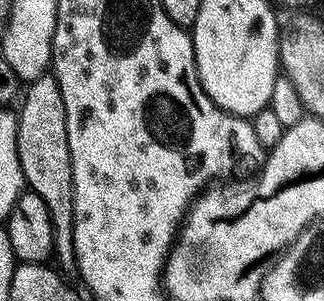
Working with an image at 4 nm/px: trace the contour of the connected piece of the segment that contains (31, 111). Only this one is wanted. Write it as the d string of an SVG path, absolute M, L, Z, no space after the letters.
M52 74L28 81L21 108L17 112L17 149L19 166L23 170L28 191L39 194L47 205L53 223L53 256L65 268L72 269L73 219L75 218L75 186L71 170L71 146L67 142L67 110L63 106L63 94Z

